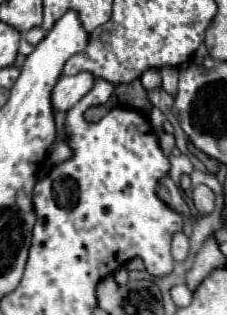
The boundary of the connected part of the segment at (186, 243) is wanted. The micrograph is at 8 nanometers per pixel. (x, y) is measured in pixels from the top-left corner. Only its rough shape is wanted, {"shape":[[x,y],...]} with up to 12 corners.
{"shape":[[184,232],[174,234],[172,258],[186,260],[190,240]]}

